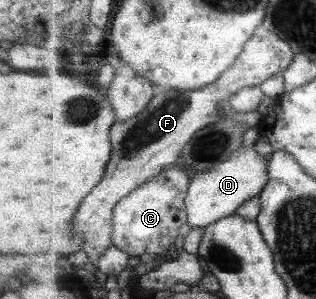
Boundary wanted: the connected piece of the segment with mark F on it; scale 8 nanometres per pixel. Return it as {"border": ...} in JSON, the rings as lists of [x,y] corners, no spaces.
{"border":[[[259,32],[245,44],[239,59],[215,83],[200,90],[159,89],[144,112],[130,120],[114,123],[111,128],[112,154],[104,180],[80,206],[72,226],[78,236],[83,236],[82,250],[90,256],[90,260],[98,264],[104,252],[113,246],[113,212],[124,197],[162,174],[166,167],[176,164],[184,145],[192,140],[196,132],[222,119],[232,95],[243,88],[260,86],[276,74],[285,73],[294,60],[294,49],[286,40],[270,32]]]}

